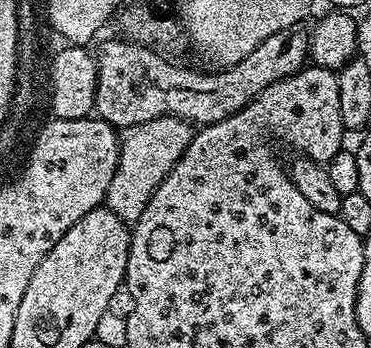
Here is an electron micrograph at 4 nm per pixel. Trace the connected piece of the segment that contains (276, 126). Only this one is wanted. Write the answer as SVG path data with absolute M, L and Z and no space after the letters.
M306 65L297 74L287 76L271 84L254 98L247 107L248 113L257 117L257 126L290 142L304 157L313 161L329 164L329 161L341 150L341 141L347 137L347 131L340 116L339 80L337 74L325 67Z

